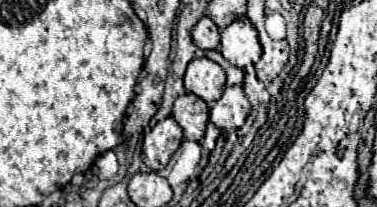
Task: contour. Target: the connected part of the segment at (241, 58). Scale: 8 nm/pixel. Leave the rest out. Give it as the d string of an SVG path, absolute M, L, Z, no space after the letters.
M237 19L225 29L221 29L221 53L223 57L239 67L245 69L261 59L261 43L257 37L257 29L249 19Z

